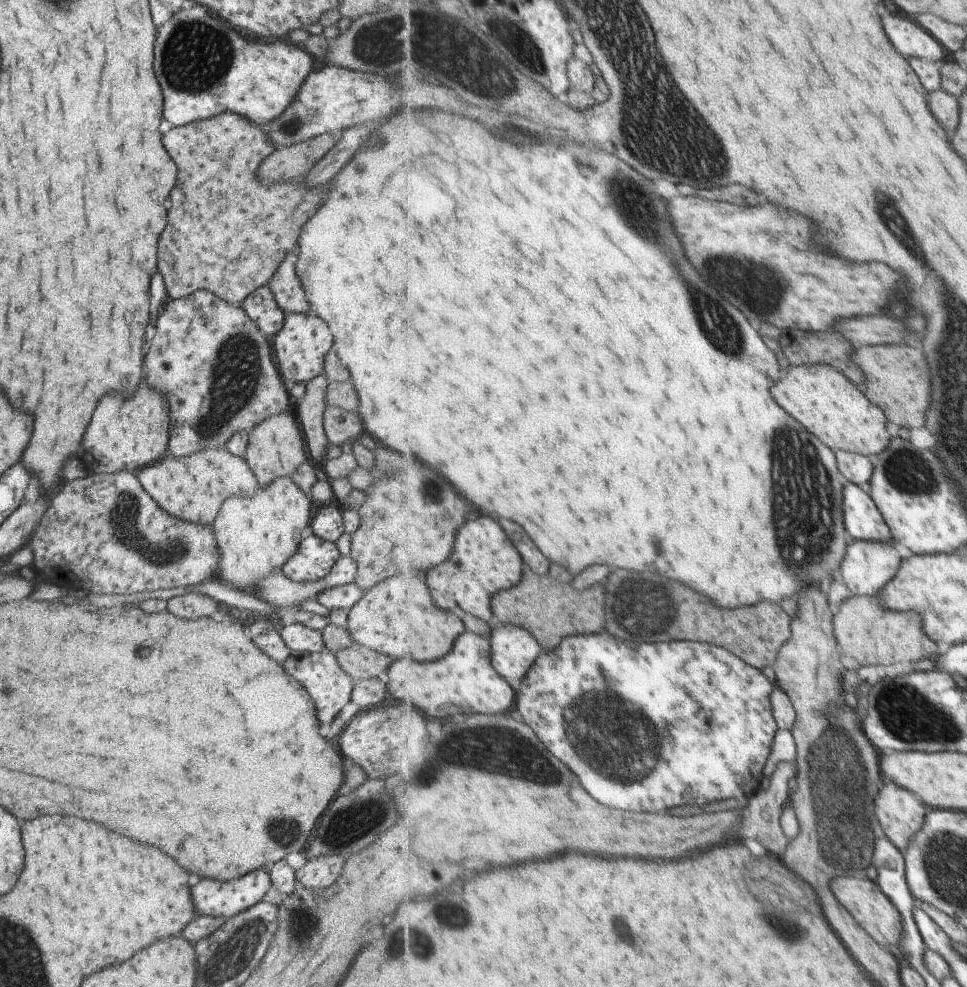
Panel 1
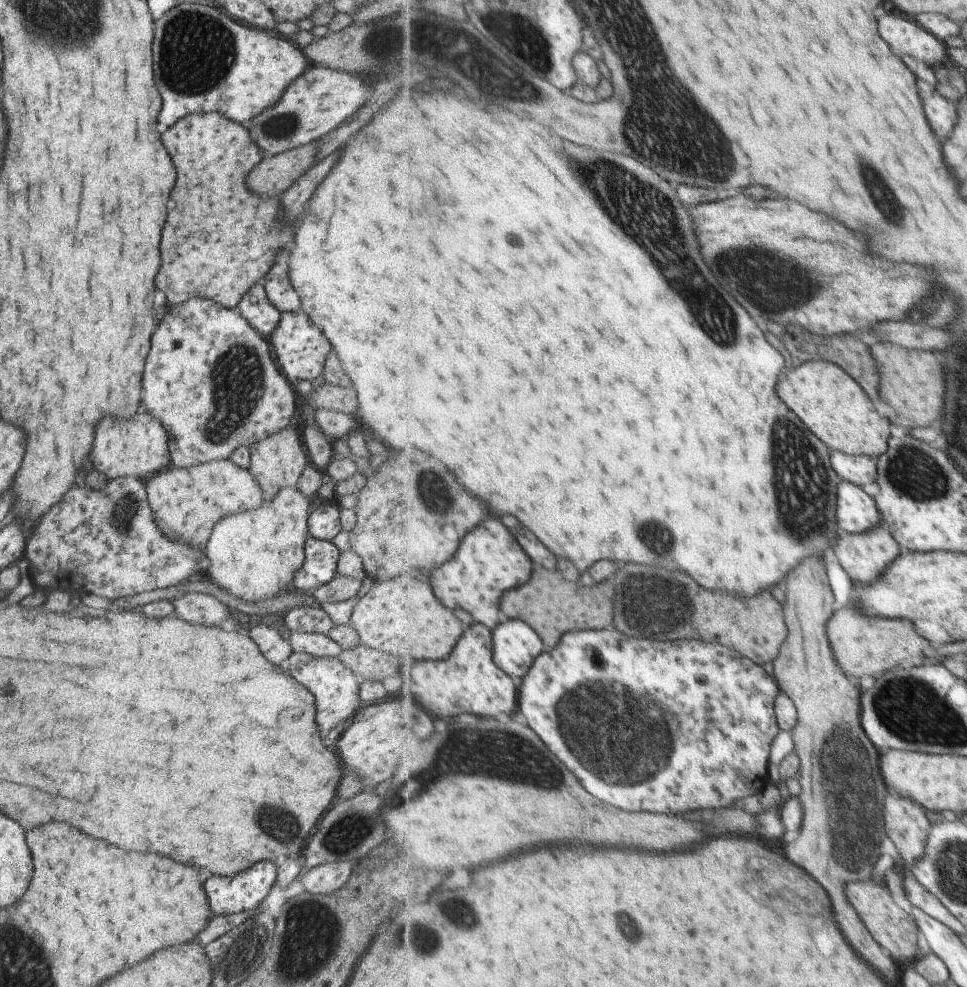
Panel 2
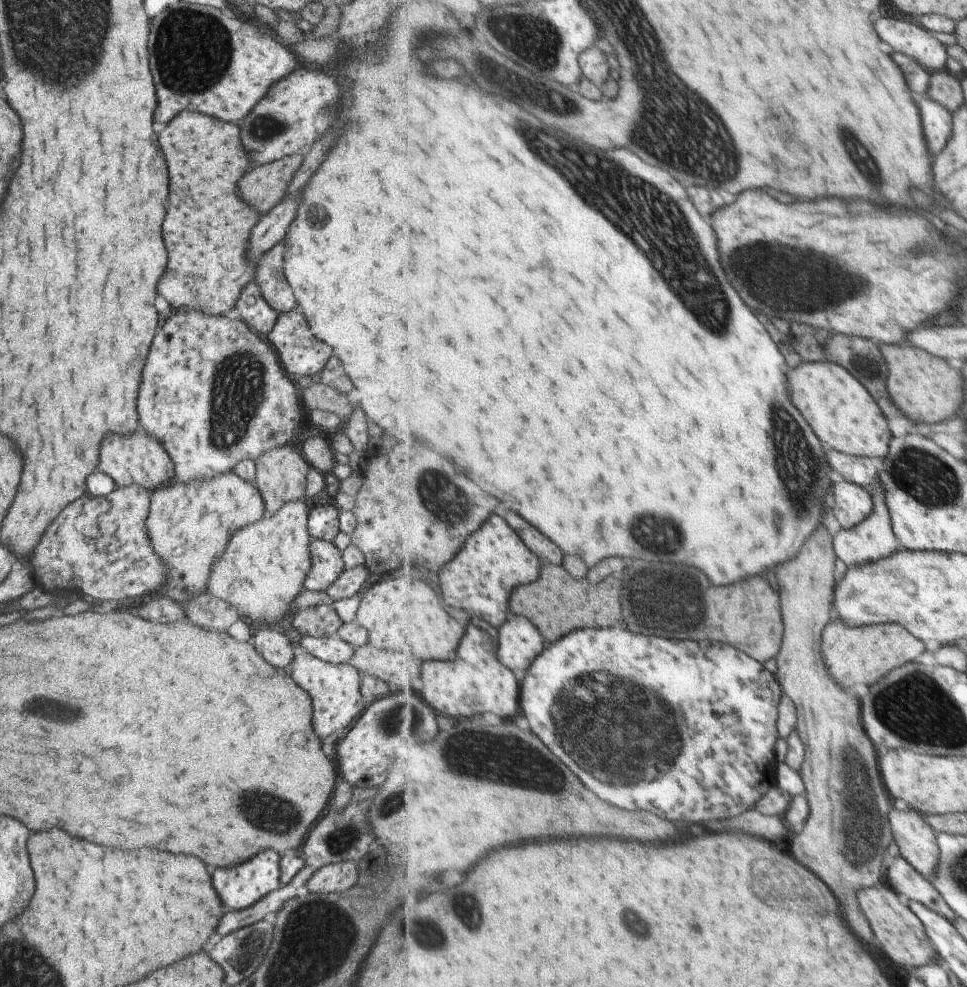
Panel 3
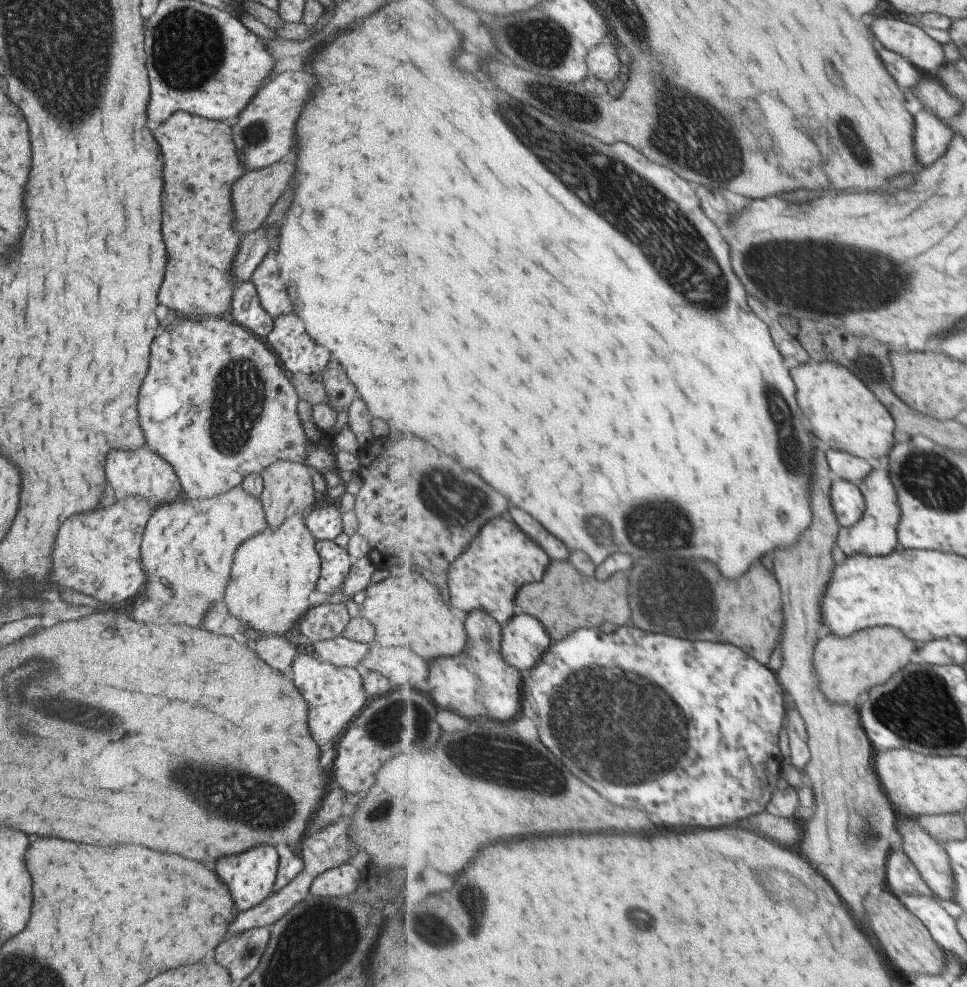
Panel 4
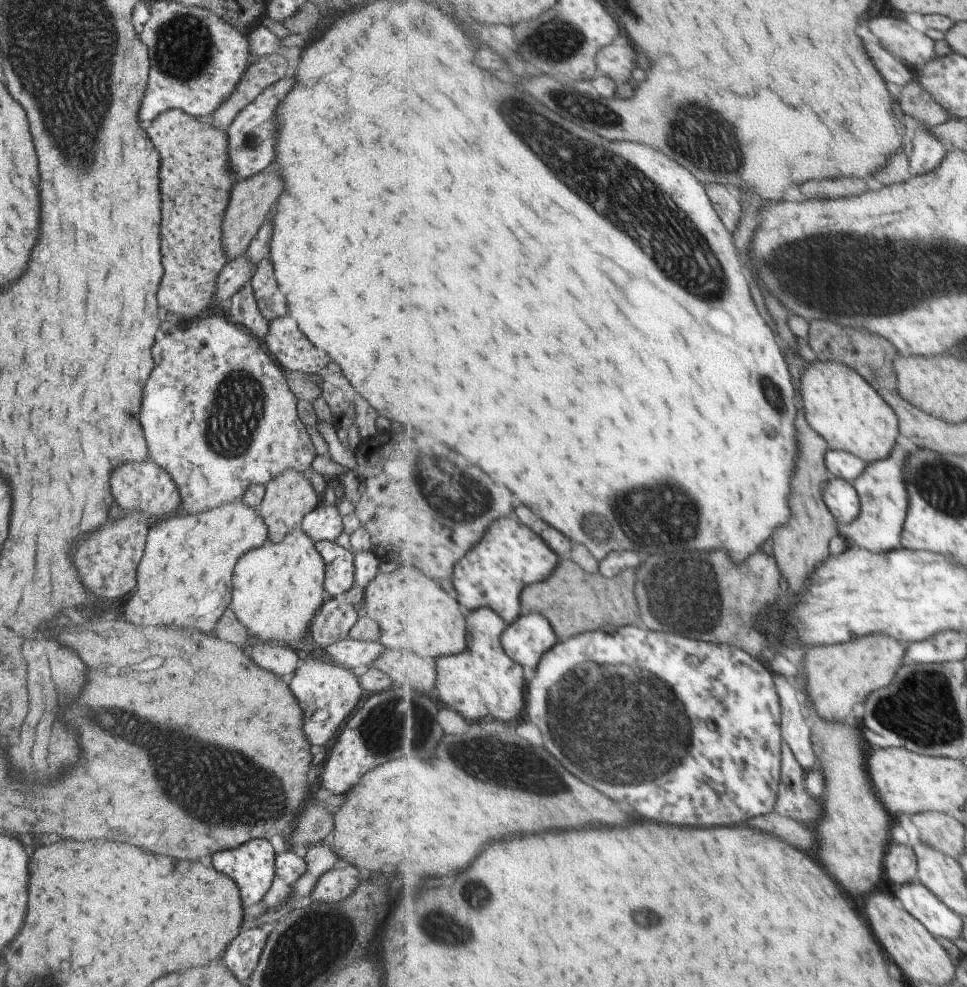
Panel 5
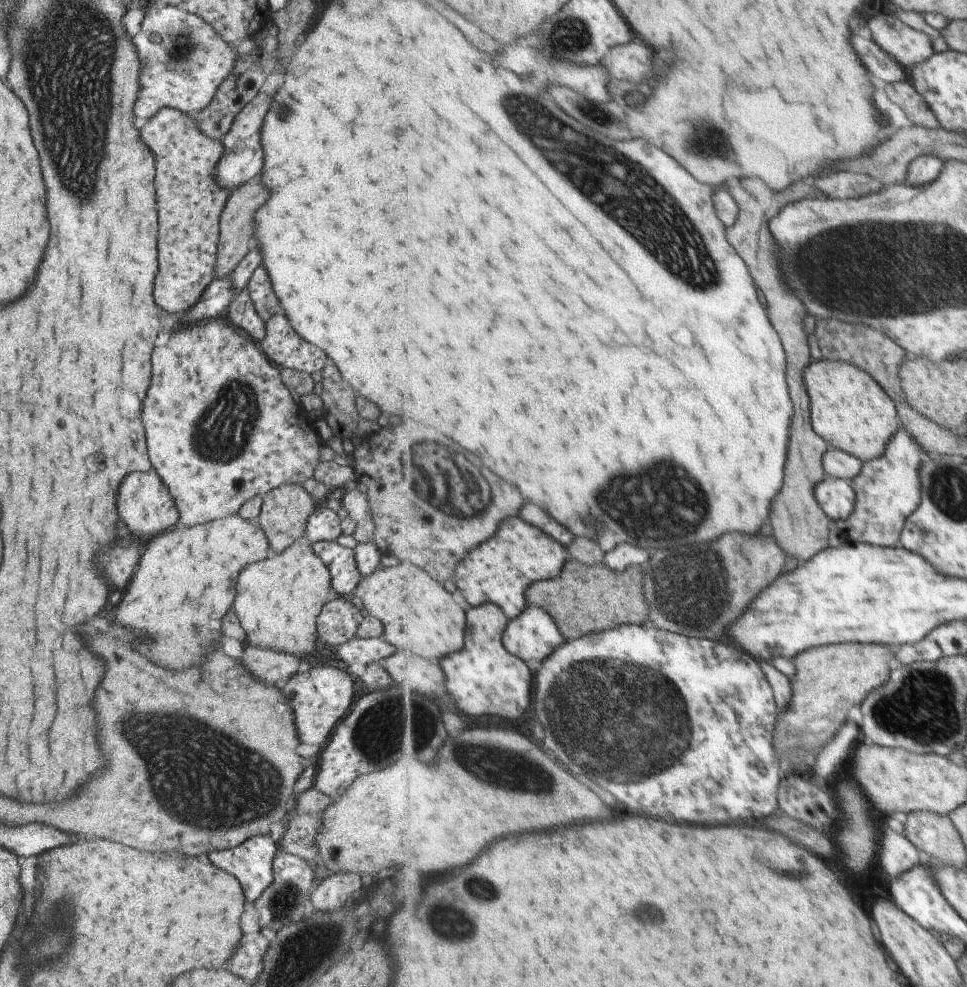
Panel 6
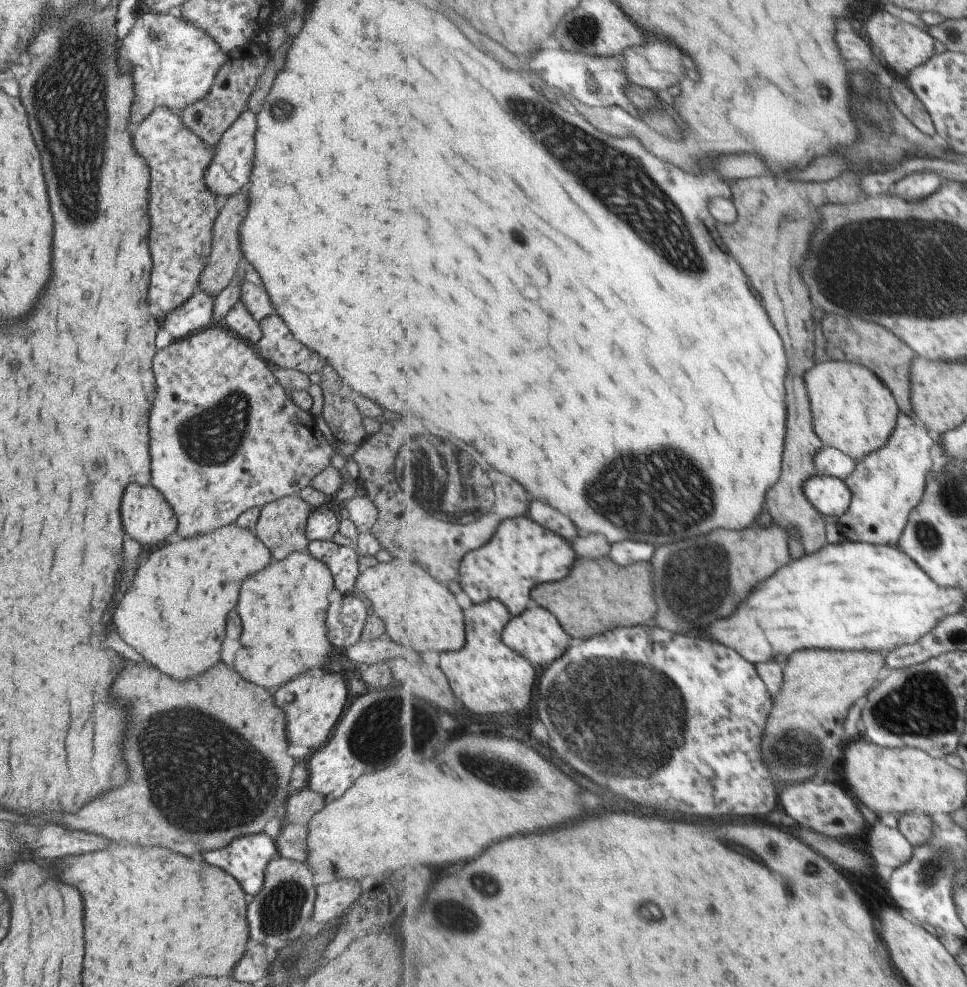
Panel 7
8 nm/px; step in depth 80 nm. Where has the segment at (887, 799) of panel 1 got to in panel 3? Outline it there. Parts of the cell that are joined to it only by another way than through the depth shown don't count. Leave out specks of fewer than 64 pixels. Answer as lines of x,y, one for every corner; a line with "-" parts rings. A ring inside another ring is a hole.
893,804
890,824
896,851
930,881
936,875
941,853
937,834
919,811

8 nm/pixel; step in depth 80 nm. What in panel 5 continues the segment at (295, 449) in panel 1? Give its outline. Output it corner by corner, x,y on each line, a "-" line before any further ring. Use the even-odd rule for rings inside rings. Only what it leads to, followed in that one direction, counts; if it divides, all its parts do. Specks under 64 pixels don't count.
285,471
264,486
261,502
257,506
257,513
266,526
268,538
273,542
279,542
292,529
299,527
303,517
319,503
320,499
311,488
306,474

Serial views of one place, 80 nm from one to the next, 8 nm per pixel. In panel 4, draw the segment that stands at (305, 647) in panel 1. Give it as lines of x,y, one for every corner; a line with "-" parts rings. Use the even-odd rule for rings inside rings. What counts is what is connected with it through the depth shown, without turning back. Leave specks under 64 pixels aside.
339,636
330,641
309,642
306,649
312,654
320,656
323,661
329,661
335,666
354,668
368,655
370,646

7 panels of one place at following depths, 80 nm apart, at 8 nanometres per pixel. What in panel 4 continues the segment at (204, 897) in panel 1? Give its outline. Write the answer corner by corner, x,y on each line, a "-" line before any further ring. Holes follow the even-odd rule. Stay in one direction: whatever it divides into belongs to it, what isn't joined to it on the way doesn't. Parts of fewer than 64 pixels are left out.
257,844
257,846
251,846
249,850
241,852
241,854
217,858
217,862
215,862
215,872
217,872
217,876
227,884
227,888
229,888
229,892
231,892
234,907
237,912
240,912
259,904
270,895
277,865
278,856
273,846

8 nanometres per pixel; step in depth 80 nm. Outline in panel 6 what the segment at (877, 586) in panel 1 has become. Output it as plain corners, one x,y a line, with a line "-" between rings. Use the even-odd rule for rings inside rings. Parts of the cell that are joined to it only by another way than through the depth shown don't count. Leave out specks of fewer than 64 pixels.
901,428
880,458
863,464
861,473
852,480
857,496
855,512
849,520
836,523
846,531
851,542
865,542
881,548
900,546
901,536
909,516
921,504
921,466
924,453
921,444

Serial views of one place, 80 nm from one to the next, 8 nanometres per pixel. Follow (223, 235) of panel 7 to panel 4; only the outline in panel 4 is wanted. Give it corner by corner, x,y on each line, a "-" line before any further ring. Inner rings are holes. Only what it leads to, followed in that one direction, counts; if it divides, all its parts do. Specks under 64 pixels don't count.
277,162
266,166
262,169
243,172
243,174
231,186
231,204
233,204
233,216
235,216
235,226
233,230
243,238
249,232
257,230
261,226
261,222
265,220
267,212
271,210
271,206
277,202
277,198
281,196
282,191
290,184
289,176
293,174
293,166
287,163
-
265,196
269,200
265,200
-
275,196
275,198
273,198
-
273,198
273,200
271,200

